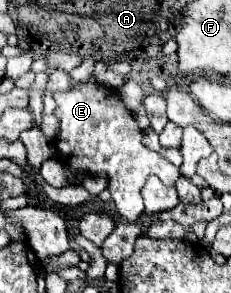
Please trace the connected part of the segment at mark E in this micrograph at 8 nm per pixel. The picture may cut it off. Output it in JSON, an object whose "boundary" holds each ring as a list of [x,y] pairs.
{"boundary":[[[84,56],[82,64],[68,72],[72,80],[70,90],[54,94],[54,100],[58,104],[54,114],[60,120],[56,150],[62,162],[74,172],[106,174],[108,190],[112,194],[118,214],[130,222],[136,222],[144,212],[142,186],[146,184],[146,178],[154,174],[166,186],[174,186],[180,178],[180,172],[162,154],[152,152],[142,144],[142,130],[138,128],[132,112],[126,108],[120,94],[104,88],[98,82],[90,82],[94,74],[94,64],[94,56]]]}

